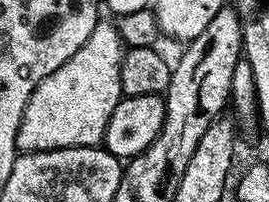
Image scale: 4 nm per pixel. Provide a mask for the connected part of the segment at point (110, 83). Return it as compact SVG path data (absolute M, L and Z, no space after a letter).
M100 20L75 54L67 60L52 76L45 78L32 92L28 104L24 108L24 116L18 129L18 149L22 152L32 150L59 150L62 146L102 146L108 120L116 108L116 104L124 97L120 84L120 66L124 53L124 43L117 25L113 21Z

